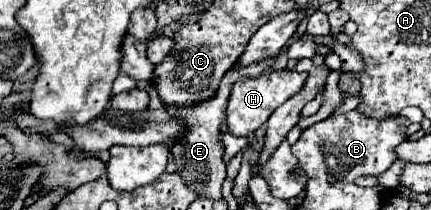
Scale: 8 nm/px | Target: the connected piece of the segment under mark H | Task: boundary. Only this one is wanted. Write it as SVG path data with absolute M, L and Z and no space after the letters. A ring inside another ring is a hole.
M284 69L284 71L266 71L260 75L260 79L238 79L232 85L232 95L226 109L228 131L236 137L252 135L258 127L262 127L268 121L274 109L278 109L284 101L288 101L292 95L296 95L302 89L306 77L308 77L306 73Z

